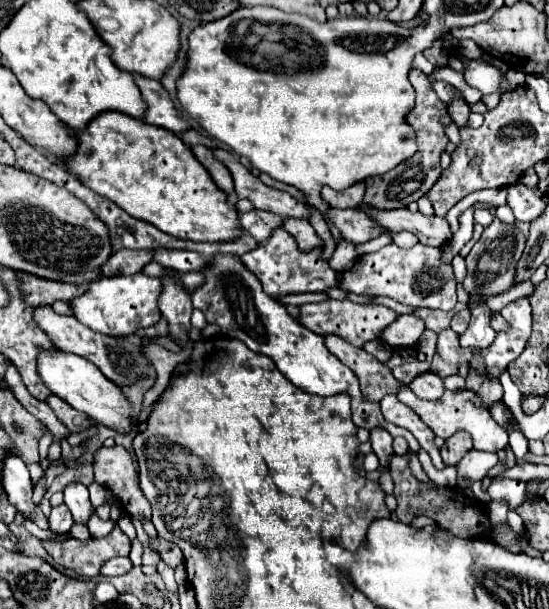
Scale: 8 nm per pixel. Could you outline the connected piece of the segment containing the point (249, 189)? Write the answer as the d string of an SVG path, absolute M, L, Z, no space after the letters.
M237 159L225 161L229 167L233 181L235 181L235 193L239 199L251 199L257 209L275 213L283 219L309 219L311 211L303 201L297 201L285 191L267 187L259 177L255 177L251 171L247 171Z

